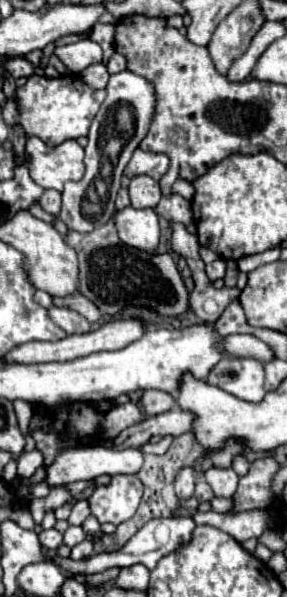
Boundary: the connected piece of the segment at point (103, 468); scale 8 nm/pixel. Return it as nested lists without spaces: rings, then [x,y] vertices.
[[[78,446],[78,450],[64,450],[62,454],[58,454],[58,458],[54,460],[54,466],[48,466],[46,472],[46,480],[32,486],[32,496],[34,498],[44,498],[50,492],[50,486],[62,486],[68,482],[76,482],[76,480],[88,480],[88,478],[96,478],[100,474],[110,474],[110,476],[118,476],[118,474],[138,474],[142,468],[144,456],[140,450],[112,450],[110,446]]]

